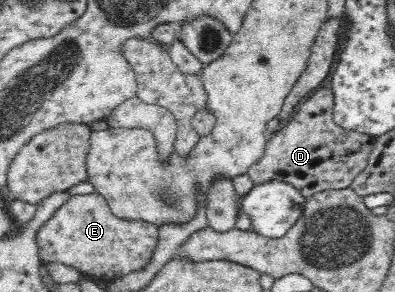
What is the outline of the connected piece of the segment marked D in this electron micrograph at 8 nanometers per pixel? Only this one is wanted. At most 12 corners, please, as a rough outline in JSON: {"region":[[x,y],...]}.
{"region":[[312,92],[249,167],[306,198],[351,186],[377,138]]}

